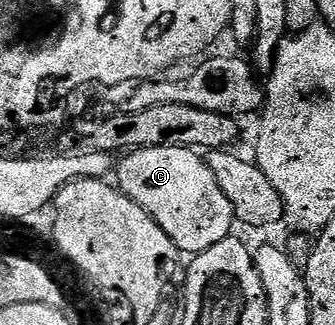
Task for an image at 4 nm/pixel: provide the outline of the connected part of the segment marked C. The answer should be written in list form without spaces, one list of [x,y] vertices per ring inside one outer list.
[[[158,146],[157,148],[137,148],[129,151],[123,157],[124,161],[119,161],[118,167],[114,172],[114,180],[121,192],[125,192],[127,196],[132,199],[138,206],[142,206],[142,210],[146,210],[146,214],[150,214],[150,218],[154,218],[154,222],[158,222],[160,229],[169,236],[174,242],[174,246],[180,249],[184,254],[195,254],[198,252],[205,252],[210,250],[210,246],[218,246],[218,242],[222,242],[230,235],[233,235],[234,229],[232,224],[237,223],[234,210],[230,206],[230,198],[226,198],[226,194],[222,194],[222,186],[218,186],[218,178],[214,178],[214,174],[210,170],[207,159],[199,151],[191,148],[175,148],[174,146]]]

